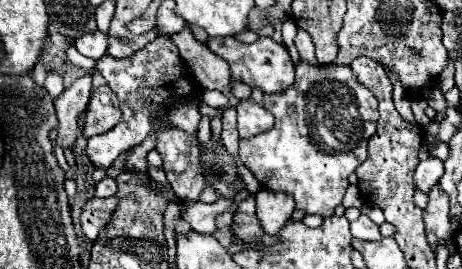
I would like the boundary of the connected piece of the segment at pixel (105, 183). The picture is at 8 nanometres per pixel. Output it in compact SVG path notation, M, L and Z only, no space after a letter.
M105 176L101 182L97 182L97 186L95 186L95 196L97 198L109 198L109 196L115 196L115 194L117 194L115 178Z

